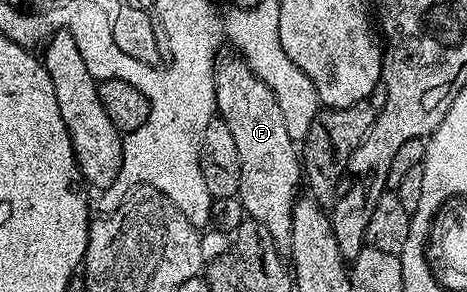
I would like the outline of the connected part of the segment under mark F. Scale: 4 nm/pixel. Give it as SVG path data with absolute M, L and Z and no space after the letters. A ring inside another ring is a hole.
M231 54L228 60L220 59L215 69L215 110L218 119L229 126L241 158L238 198L244 213L261 222L276 244L290 245L291 211L300 195L299 184L301 188L301 156L285 126L285 114L281 114L273 90L265 86L246 60Z

